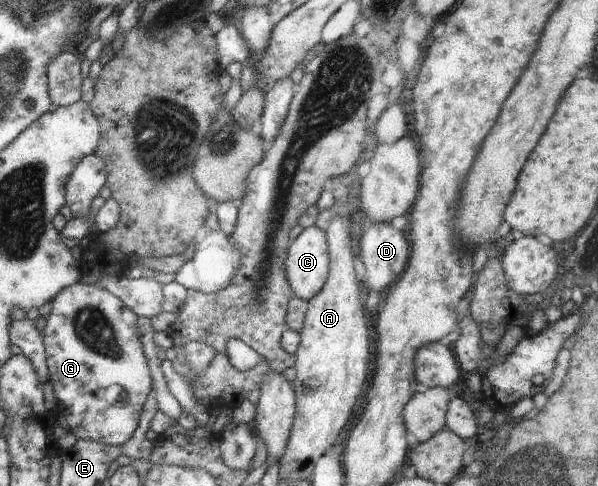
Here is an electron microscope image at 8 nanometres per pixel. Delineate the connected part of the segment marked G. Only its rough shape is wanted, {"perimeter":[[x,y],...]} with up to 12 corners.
{"perimeter":[[108,290],[53,299],[43,344],[61,429],[119,446],[152,376]]}

